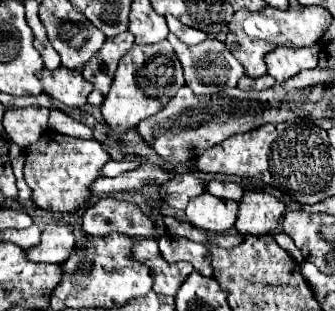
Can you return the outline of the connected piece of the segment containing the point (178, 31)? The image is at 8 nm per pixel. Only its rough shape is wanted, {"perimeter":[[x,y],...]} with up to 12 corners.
{"perimeter":[[167,18],[171,30],[183,44],[195,46],[207,38],[205,32]]}

